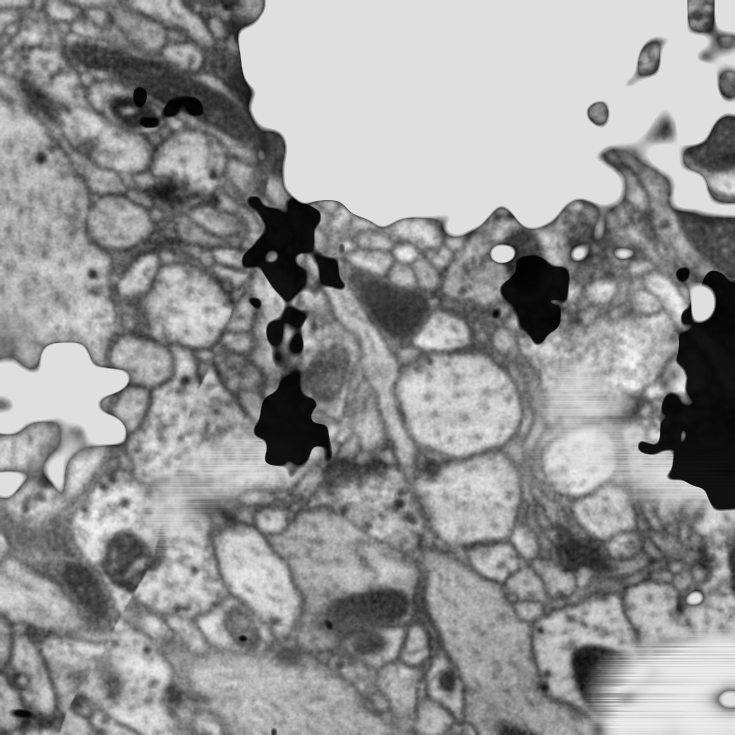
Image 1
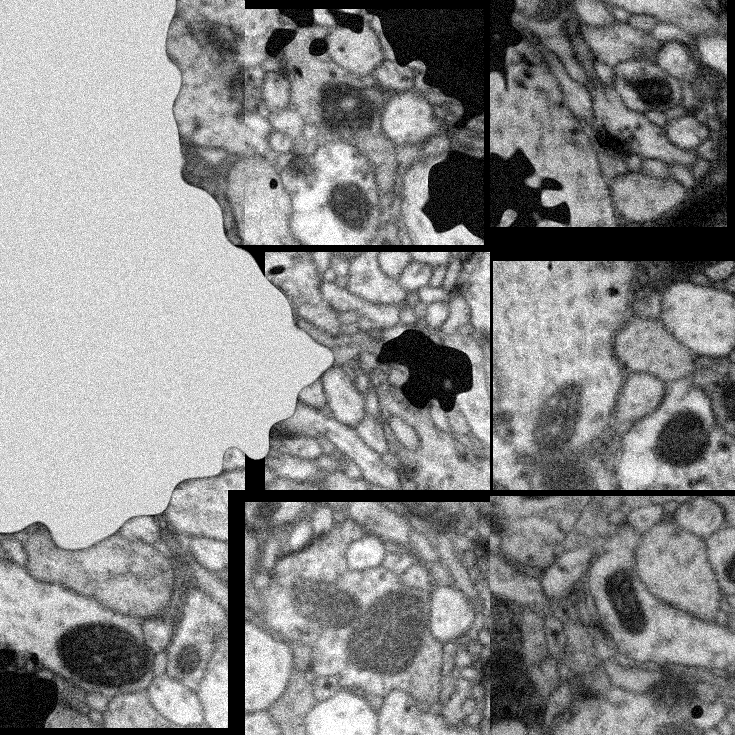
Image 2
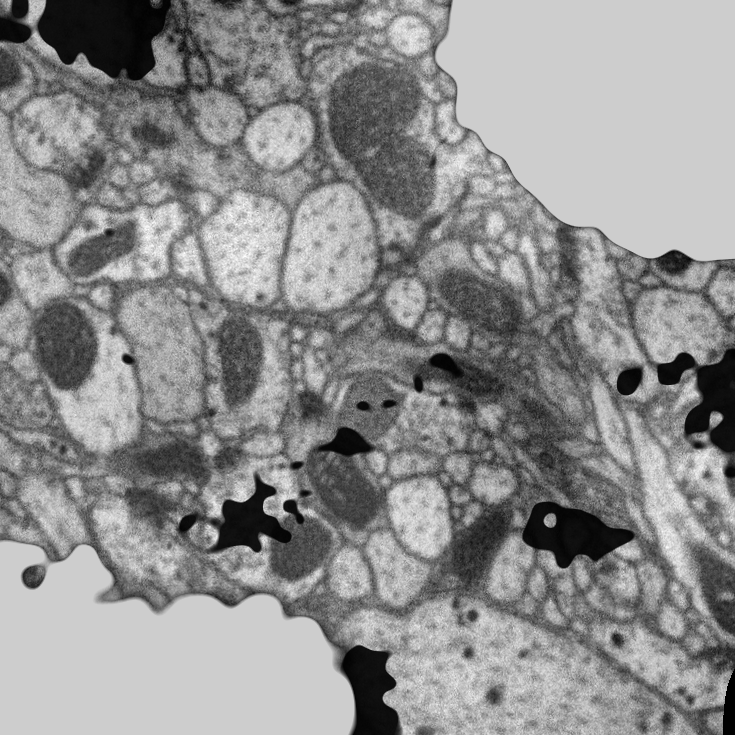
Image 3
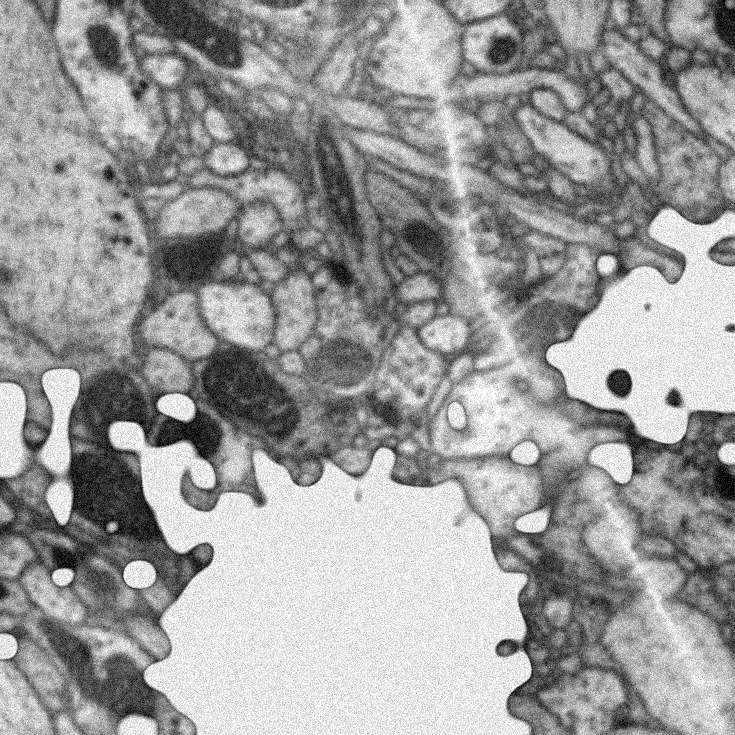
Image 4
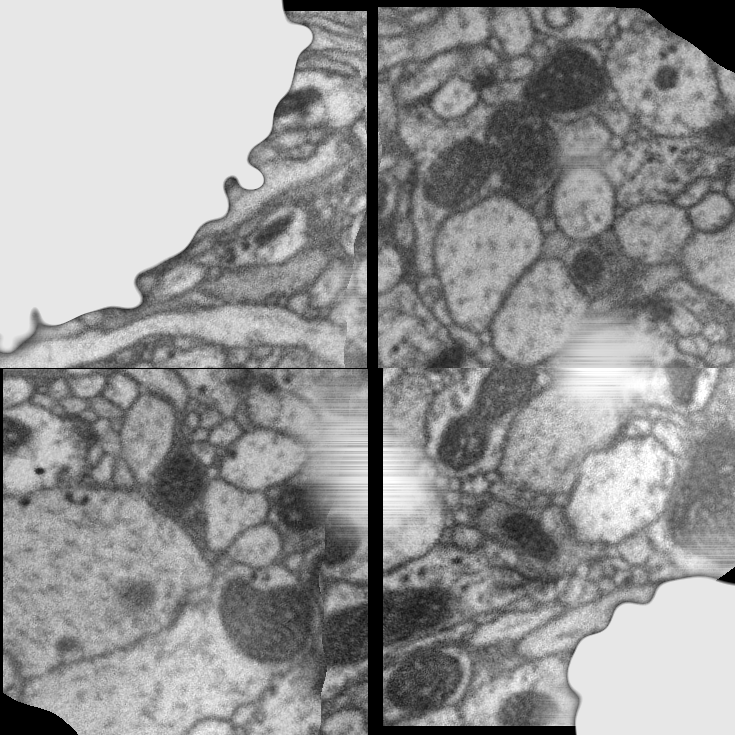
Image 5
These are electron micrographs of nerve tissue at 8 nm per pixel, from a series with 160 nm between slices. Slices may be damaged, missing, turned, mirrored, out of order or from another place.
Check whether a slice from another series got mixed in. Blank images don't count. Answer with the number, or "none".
none

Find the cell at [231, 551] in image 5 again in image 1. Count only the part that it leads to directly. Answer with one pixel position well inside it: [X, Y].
[129, 410]

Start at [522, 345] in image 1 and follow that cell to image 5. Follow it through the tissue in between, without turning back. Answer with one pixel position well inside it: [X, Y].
[459, 162]

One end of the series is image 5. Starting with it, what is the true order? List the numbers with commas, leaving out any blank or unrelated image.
5, 4, 3, 2, 1

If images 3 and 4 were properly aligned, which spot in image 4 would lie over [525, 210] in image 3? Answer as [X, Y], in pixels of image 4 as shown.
[532, 213]

